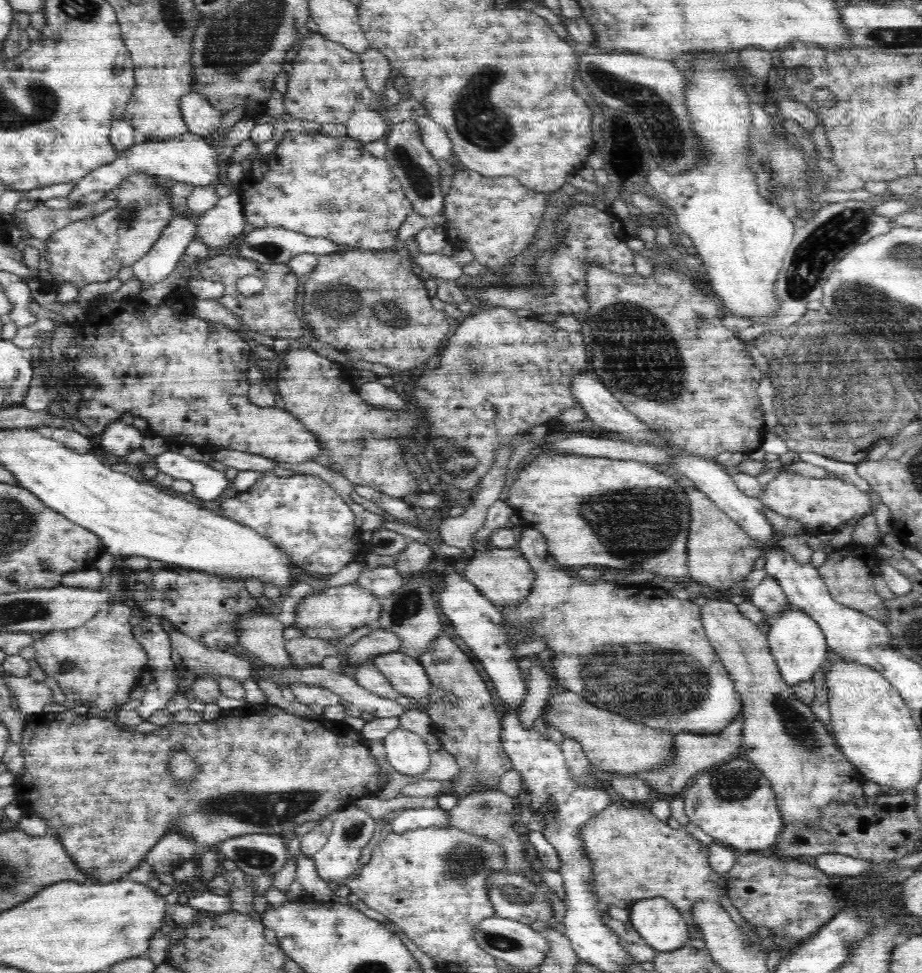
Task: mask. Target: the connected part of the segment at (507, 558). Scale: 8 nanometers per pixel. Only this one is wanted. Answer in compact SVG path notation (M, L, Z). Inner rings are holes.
M492 550L492 552L478 552L466 568L465 579L471 582L492 604L499 608L506 608L506 604L520 604L530 594L534 584L532 563L522 558L518 550Z

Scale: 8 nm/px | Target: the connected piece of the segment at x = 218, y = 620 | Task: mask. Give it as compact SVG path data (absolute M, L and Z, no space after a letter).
M150 559L150 568L146 572L132 574L126 582L128 592L141 610L167 618L169 626L222 652L238 646L234 622L242 614L254 612L258 605L244 586L244 581L237 577L210 576L209 573L186 570L175 564L167 565L161 560Z

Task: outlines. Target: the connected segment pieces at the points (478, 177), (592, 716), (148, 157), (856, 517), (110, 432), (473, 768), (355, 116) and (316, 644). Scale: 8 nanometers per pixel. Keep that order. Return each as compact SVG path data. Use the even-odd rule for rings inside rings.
M469 168L457 169L446 181L444 233L447 241L457 251L472 251L484 267L508 272L506 258L514 258L534 240L548 196L526 188L516 176L488 177Z
M563 689L562 694L556 694L542 718L548 722L548 726L558 728L566 739L574 739L582 744L591 767L597 771L630 775L658 769L660 765L666 765L667 761L671 760L670 744L674 744L672 732L658 732L645 724L598 708L567 689Z
M242 118L230 128L230 132L226 136L226 142L217 148L212 148L202 136L190 132L178 135L177 138L168 139L146 139L138 137L139 140L124 155L120 155L103 169L93 170L88 176L84 176L68 196L50 198L50 200L44 200L41 203L46 208L51 208L52 210L72 210L74 204L78 200L82 200L86 194L98 191L116 191L127 176L136 173L146 173L160 179L172 178L176 182L186 182L192 184L194 187L212 185L216 187L218 195L221 197L228 196L230 193L236 191L236 186L231 185L226 181L225 177L220 175L217 160L222 156L230 156L234 152L235 146L238 146L243 140L249 139L250 131L254 125L255 120Z
M780 471L757 498L774 512L800 522L804 528L803 532L812 536L839 533L848 526L856 526L870 512L872 505L870 494L860 491L846 479L810 478L790 471Z
M118 421L110 423L101 432L101 446L120 458L120 463L124 463L122 457L141 448L146 435L147 433L138 430L134 425Z
M440 633L430 646L421 654L417 656L417 661L424 667L431 685L435 692L448 692L452 694L456 700L441 700L430 699L424 702L423 709L431 716L435 730L434 735L439 739L443 745L443 750L446 750L451 756L456 758L456 763L461 769L460 775L450 780L448 791L457 797L465 797L470 795L470 792L486 792L498 790L498 780L504 772L512 770L512 761L504 753L501 739L501 719L496 715L496 702L493 695L486 689L486 684L476 667L470 661L470 658L446 635Z
M358 102L352 112L352 118L346 123L347 135L361 140L364 144L375 140L384 140L384 136L391 126L388 125L383 113L380 108L372 110Z
M320 637L286 640L286 650L290 653L290 659L300 667L319 665L324 658L339 655L337 646L332 641Z

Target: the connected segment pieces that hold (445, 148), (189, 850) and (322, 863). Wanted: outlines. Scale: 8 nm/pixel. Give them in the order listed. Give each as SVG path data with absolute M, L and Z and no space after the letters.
M425 112L414 114L418 121L418 127L422 131L422 141L436 160L452 160L453 150L450 137L446 134L443 126L440 126L432 117Z
M170 831L151 848L144 860L144 865L157 872L169 873L198 852L198 843L178 831Z
M354 804L334 812L329 818L333 821L334 827L332 827L328 842L313 856L314 864L318 875L324 882L343 884L352 878L352 872L358 869L362 850L368 846L368 842L374 836L376 822L370 814L367 814L362 808L357 808Z

